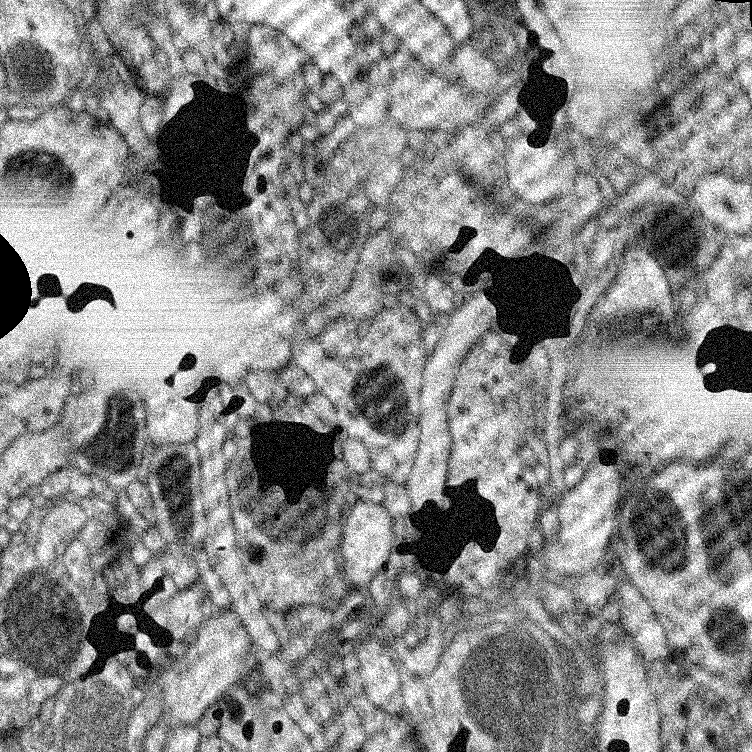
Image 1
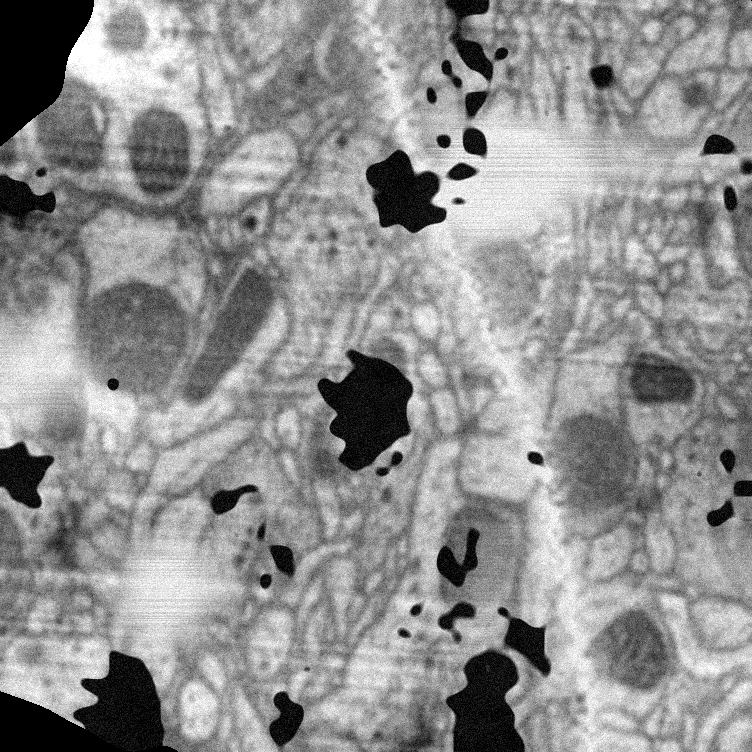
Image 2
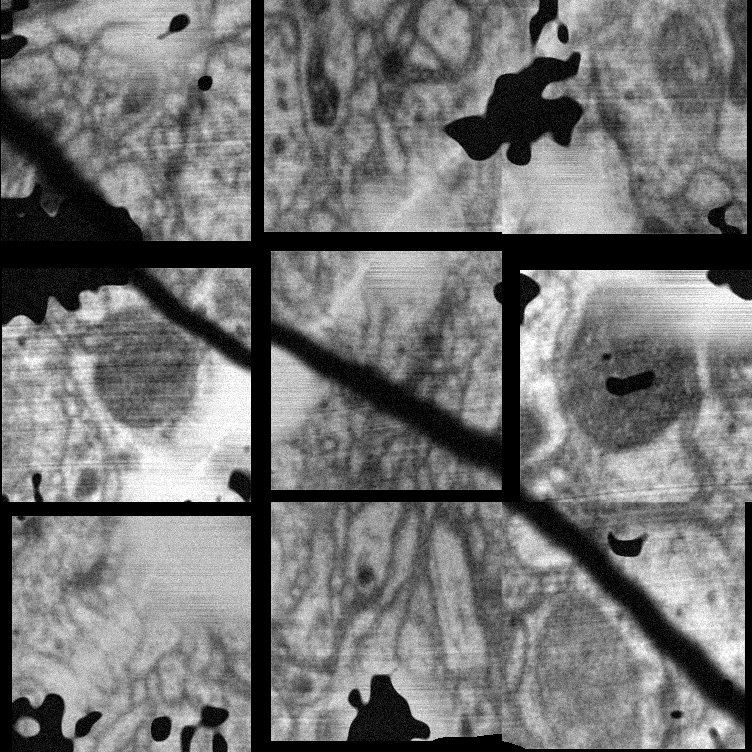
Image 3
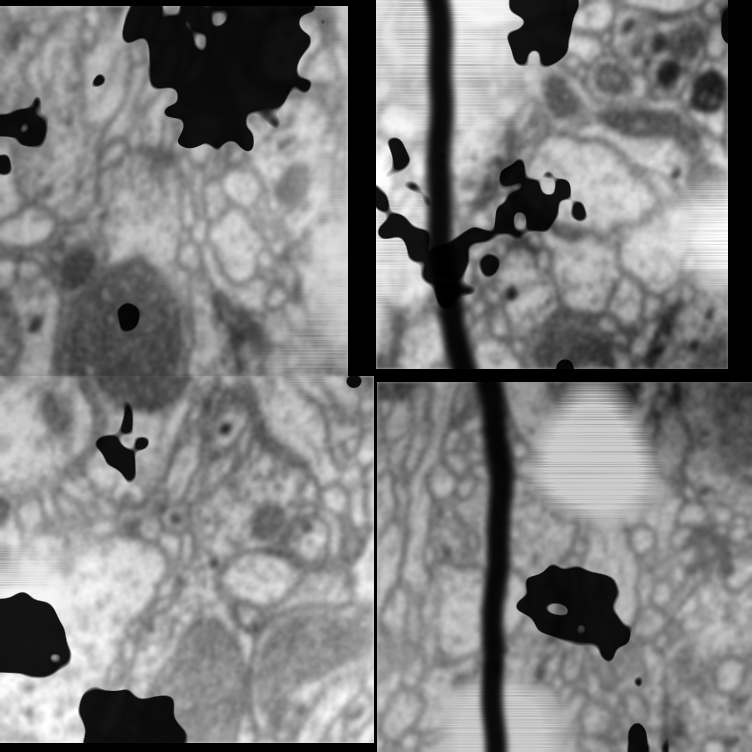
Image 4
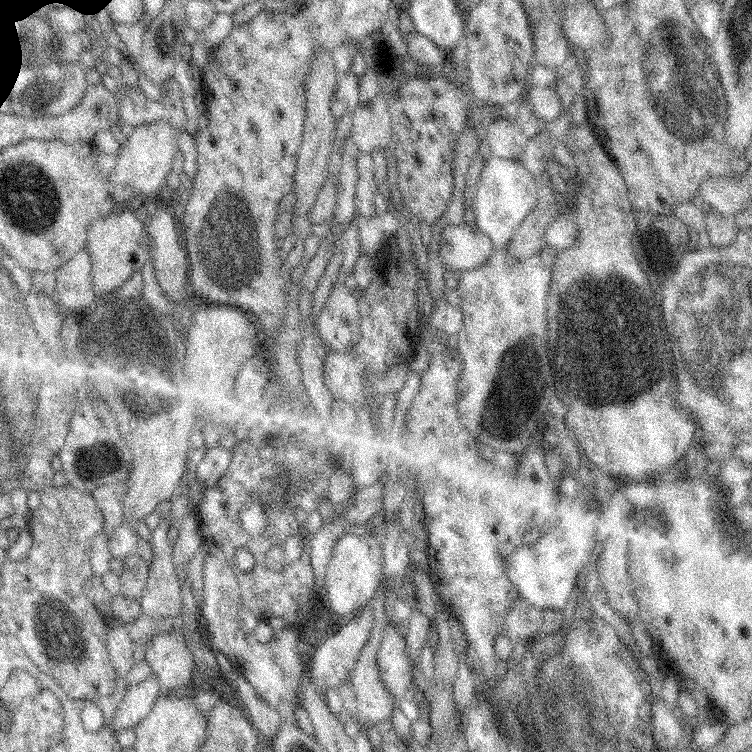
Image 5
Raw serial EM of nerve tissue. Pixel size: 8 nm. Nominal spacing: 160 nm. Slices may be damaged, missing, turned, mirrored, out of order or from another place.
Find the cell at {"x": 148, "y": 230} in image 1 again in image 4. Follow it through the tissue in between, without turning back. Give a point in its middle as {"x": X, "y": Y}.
{"x": 586, "y": 268}

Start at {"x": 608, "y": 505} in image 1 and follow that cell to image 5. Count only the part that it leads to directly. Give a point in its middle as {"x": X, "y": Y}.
{"x": 544, "y": 574}

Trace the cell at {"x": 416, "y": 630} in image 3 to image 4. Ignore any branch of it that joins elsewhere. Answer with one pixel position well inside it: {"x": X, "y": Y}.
{"x": 397, "y": 727}

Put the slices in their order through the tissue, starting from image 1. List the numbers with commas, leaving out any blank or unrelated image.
1, 2, 5, 3, 4

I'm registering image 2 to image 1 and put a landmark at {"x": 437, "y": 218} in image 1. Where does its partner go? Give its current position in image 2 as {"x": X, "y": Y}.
{"x": 272, "y": 519}

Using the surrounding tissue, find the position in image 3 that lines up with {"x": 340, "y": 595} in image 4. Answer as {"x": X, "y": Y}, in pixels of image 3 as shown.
{"x": 473, "y": 560}

